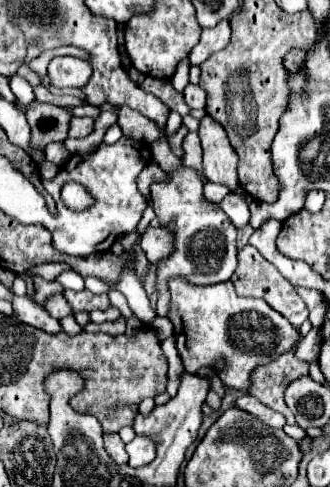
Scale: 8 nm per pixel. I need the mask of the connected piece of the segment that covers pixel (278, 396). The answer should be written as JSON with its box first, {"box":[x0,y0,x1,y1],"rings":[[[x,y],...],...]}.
{"box":[249,353,309,423],"rings":[[[285,353],[285,357],[279,357],[277,361],[255,369],[249,393],[259,397],[259,401],[265,401],[267,407],[283,413],[287,417],[287,423],[295,423],[293,413],[285,404],[284,394],[290,382],[305,375],[309,375],[309,365],[299,361],[295,353]]]}

